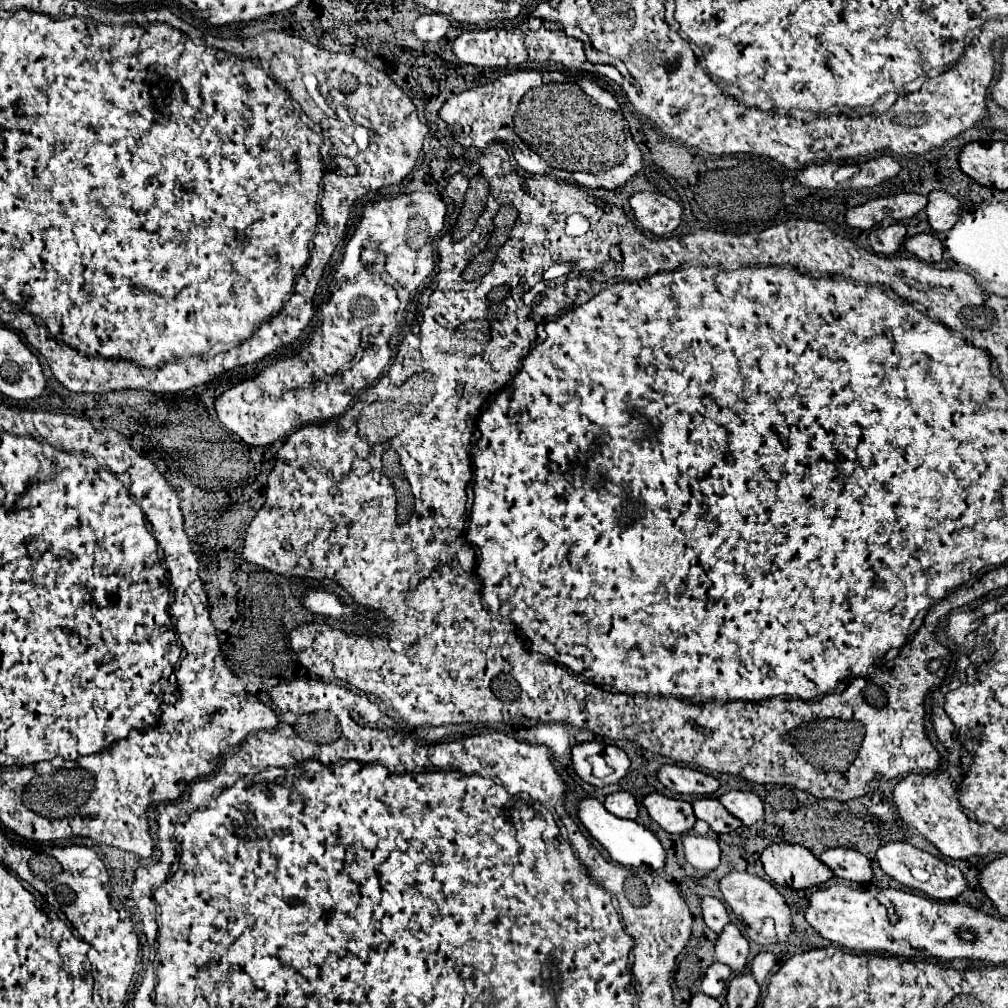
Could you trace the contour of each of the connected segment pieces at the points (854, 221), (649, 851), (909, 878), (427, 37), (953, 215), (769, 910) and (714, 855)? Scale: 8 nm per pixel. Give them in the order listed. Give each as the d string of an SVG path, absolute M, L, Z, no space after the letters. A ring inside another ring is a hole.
M874 199L864 205L852 207L846 211L846 223L856 229L872 229L884 219L884 207L890 209L894 201L884 201L884 199Z
M584 799L578 807L578 817L582 821L582 825L590 831L590 835L602 843L602 847L608 851L608 855L612 857L612 861L624 865L624 867L650 867L652 871L660 871L666 865L666 851L662 847L662 843L654 837L652 831L648 831L646 827L638 825L636 821L630 819L620 819L616 815L612 815L610 811L604 809L604 805L596 799Z
M886 843L884 847L880 847L876 851L876 861L884 869L884 873L888 873L892 879L900 881L906 887L914 887L914 889L924 891L932 899L940 899L940 901L956 899L958 895L962 895L964 891L970 889L968 881L964 879L964 875L958 867L948 865L942 859L938 859L926 851L920 851L910 843ZM929 879L930 881L928 881ZM927 881L928 883L922 883Z
M440 13L420 15L414 23L414 33L420 41L440 41L448 31L448 19Z
M932 191L926 213L934 231L950 231L960 219L960 203L946 191Z
M732 871L726 877L722 877L720 891L724 895L724 901L732 907L734 915L744 923L744 931L752 941L766 947L770 943L788 939L788 935L792 931L792 913L790 913L790 907L784 901L784 897L778 893L778 889L770 881L764 881L764 879L748 875L748 873Z
M684 835L684 855L686 861L702 871L714 871L720 865L720 847L716 839L702 835Z

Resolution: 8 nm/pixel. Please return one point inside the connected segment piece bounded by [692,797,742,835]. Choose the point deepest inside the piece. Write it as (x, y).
(709, 810)

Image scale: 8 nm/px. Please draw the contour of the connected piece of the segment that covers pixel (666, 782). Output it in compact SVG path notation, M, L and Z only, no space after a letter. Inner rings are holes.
M678 765L660 767L658 779L664 787L668 787L674 793L682 793L682 795L706 797L720 789L720 783L712 775L706 775L690 767L678 767Z

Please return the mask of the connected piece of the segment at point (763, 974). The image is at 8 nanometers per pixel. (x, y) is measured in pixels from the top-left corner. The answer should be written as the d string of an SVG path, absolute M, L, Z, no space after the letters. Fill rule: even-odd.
M762 951L760 955L754 957L754 961L752 961L752 977L756 979L758 985L764 985L766 977L772 973L776 963L778 961L776 961L776 955L772 951Z

